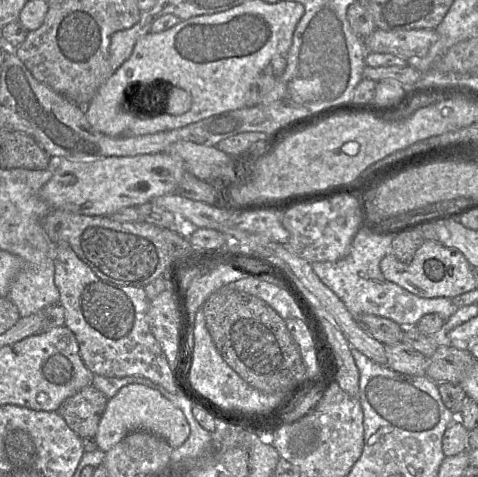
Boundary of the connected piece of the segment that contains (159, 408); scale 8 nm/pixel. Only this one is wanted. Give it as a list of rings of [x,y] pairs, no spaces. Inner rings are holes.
[[[132,383],[123,386],[115,396],[107,400],[95,440],[98,448],[107,452],[128,433],[135,430],[149,431],[165,440],[173,449],[181,446],[190,434],[189,424],[179,408],[159,391],[142,384]]]

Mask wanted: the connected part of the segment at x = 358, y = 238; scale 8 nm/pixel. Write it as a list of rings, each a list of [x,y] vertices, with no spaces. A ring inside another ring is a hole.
[[[371,225],[370,230],[362,227],[354,237],[348,255],[334,262],[313,262],[311,263],[312,269],[320,278],[320,280],[343,301],[353,316],[359,316],[363,314],[382,316],[395,321],[402,327],[415,326],[417,322],[426,314],[438,314],[443,319],[447,320],[458,309],[457,306],[452,302],[451,298],[419,297],[402,288],[401,286],[387,280],[381,272],[381,260],[385,255],[391,252],[393,237],[396,235],[399,234],[378,226]]]

